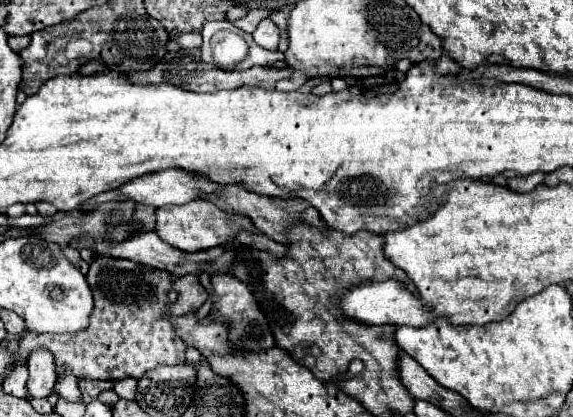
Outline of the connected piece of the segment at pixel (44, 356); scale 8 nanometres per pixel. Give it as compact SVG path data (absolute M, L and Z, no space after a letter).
M35 350L35 354L31 354L31 358L27 360L27 368L29 368L27 400L47 398L53 392L57 380L51 354L47 354L47 350Z

